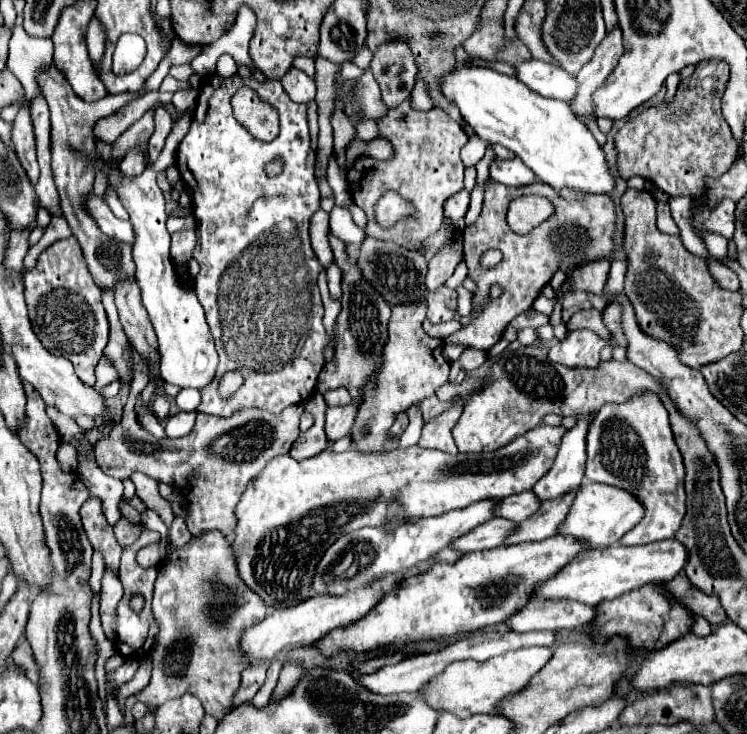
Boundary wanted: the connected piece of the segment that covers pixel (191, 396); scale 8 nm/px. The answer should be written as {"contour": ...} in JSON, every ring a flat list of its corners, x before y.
{"contour":[[194,388,182,389,175,398,176,405,184,411,196,411,200,401,200,391]]}

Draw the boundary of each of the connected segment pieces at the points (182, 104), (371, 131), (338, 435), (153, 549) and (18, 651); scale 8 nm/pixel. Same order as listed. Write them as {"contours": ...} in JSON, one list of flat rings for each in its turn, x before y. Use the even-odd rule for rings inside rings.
{"contours":[[[196,89,176,91,176,93,174,93,174,99,172,99,172,103,176,105,176,109,178,109,178,111,186,111,186,109,192,109,192,107,196,105,196,101,198,101,198,95,200,95,200,91,196,91]],[[358,119,358,123,356,123,356,131,358,131,358,137,362,139,362,141,374,141,374,139,380,139,380,131,378,131,378,127,376,127,376,123,374,121,370,121,370,119]],[[354,405,328,407,328,411,326,411,326,437,330,443,334,443,350,433,350,427,354,425,354,415,356,415]],[[159,542,153,543,141,549,137,554,136,561,144,568,153,567,160,564,161,555,159,550]],[[24,639,20,646,15,648,12,653,12,659,16,665,25,670,27,677,38,687,39,674,33,657,32,649,28,641]]]}

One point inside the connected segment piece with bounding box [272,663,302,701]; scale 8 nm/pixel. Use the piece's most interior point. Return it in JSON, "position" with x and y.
{"position":[290,673]}

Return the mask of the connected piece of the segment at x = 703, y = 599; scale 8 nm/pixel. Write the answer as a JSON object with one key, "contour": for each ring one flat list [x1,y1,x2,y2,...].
{"contour":[[680,571,680,575,676,575,670,583,662,583,662,587,678,603,682,603,686,609,690,609,694,615,700,615,706,621,710,621,710,625,726,623,728,617,726,617,726,611,718,599,718,595,706,595,704,591,698,591,698,587,694,587,686,579,684,571]]}

